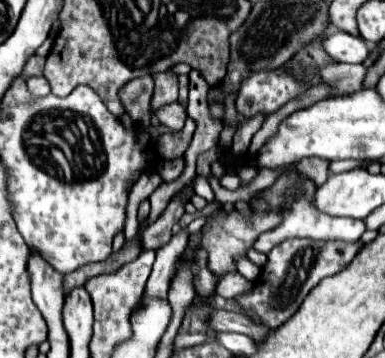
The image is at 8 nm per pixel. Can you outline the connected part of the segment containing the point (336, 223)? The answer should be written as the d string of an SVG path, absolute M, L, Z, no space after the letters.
M301 180L297 184L297 188L303 192L303 196L291 204L287 204L285 212L283 212L283 222L275 228L269 230L265 234L261 234L257 238L257 248L260 252L271 252L273 246L281 244L283 240L289 238L311 238L311 240L345 240L345 242L355 242L361 238L361 234L365 232L365 222L363 220L351 220L351 218L331 218L321 214L319 210L315 210L315 206L311 204L311 198L315 194L315 184L313 180Z

